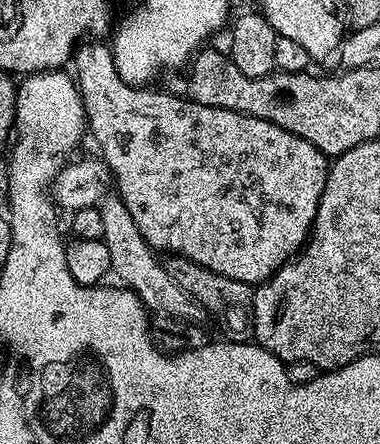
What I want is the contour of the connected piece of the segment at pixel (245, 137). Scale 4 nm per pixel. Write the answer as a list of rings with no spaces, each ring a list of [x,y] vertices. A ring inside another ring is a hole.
[[[86,39],[73,50],[71,58],[72,76],[77,82],[77,90],[81,92],[81,102],[85,104],[85,119],[88,132],[93,133],[93,141],[101,148],[100,160],[108,166],[112,180],[115,182],[115,193],[126,204],[131,218],[142,233],[143,239],[154,250],[166,249],[166,254],[186,257],[199,267],[207,267],[207,271],[215,271],[219,275],[227,275],[227,279],[239,279],[239,283],[247,283],[254,287],[275,275],[293,257],[297,256],[305,247],[309,239],[309,232],[313,229],[313,220],[319,207],[319,199],[323,195],[323,187],[327,183],[330,158],[319,151],[307,139],[279,127],[262,117],[252,117],[238,110],[223,107],[207,107],[198,101],[191,101],[184,95],[172,91],[156,93],[153,87],[138,87],[129,85],[119,75],[113,62],[113,51],[101,39]]]

